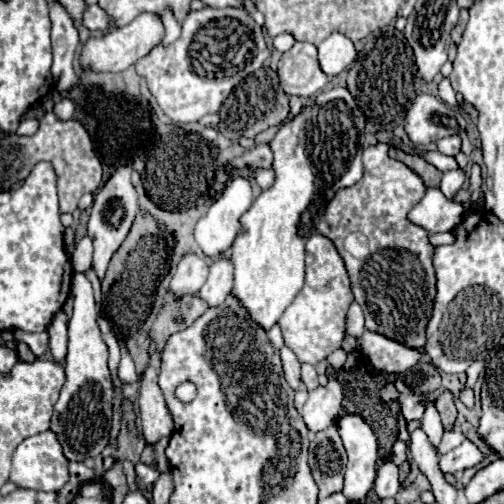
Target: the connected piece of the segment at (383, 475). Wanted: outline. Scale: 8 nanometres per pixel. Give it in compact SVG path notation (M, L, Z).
M386 460L376 474L374 480L374 492L378 494L380 500L384 498L392 498L396 496L396 492L400 490L400 482L398 482L398 466L392 460Z

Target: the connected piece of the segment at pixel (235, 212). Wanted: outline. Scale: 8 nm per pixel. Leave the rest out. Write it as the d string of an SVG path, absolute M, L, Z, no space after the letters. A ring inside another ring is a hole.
M242 176L232 178L232 180L224 186L224 190L212 200L210 210L198 220L196 230L194 230L196 242L200 244L200 248L202 248L202 252L204 252L206 256L218 258L222 252L226 252L226 250L232 246L232 242L234 242L234 238L236 238L238 230L240 230L240 216L250 208L252 200L254 200L254 196L252 196L252 186L250 186L248 178L242 178Z

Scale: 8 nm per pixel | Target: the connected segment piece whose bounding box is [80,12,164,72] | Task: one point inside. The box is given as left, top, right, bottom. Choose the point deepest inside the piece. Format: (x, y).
(115, 51)

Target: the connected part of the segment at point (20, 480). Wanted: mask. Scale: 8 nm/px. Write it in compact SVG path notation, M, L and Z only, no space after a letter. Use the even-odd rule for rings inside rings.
M46 430L42 434L26 438L12 456L12 472L10 482L14 482L20 488L34 488L34 490L60 490L68 480L68 460L62 454L62 448L56 440L56 436Z

